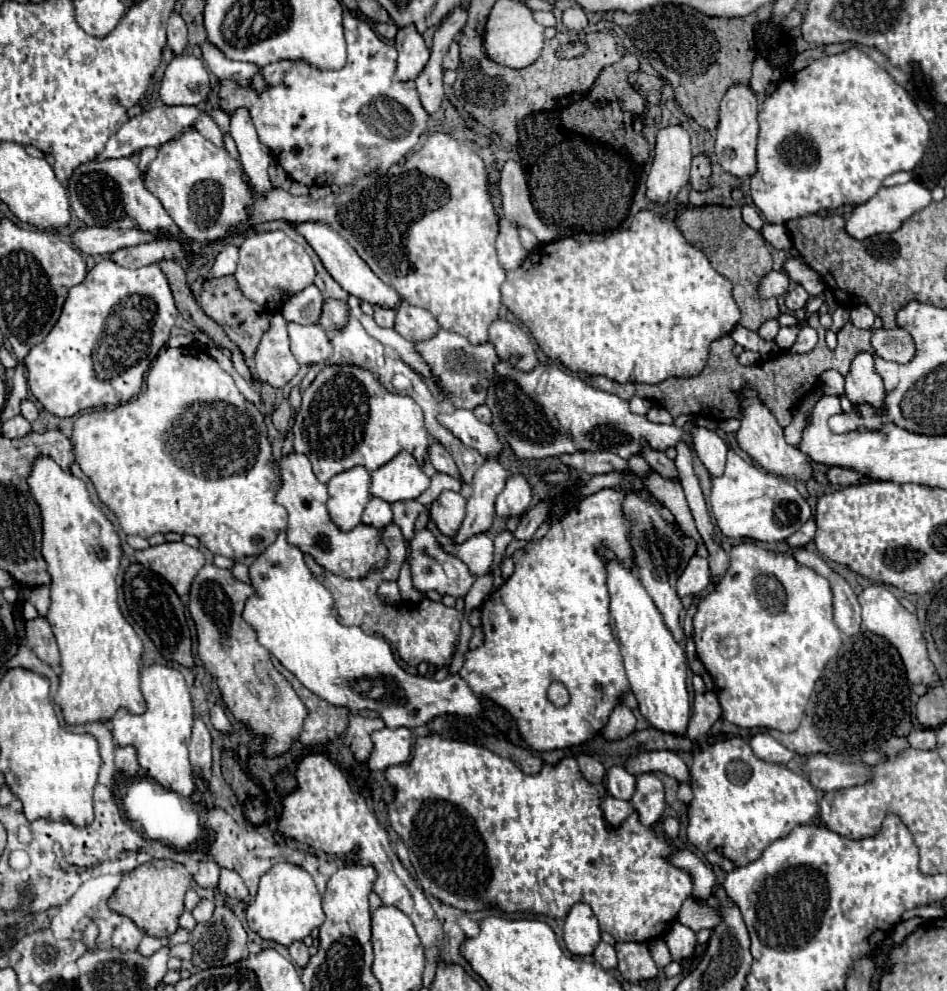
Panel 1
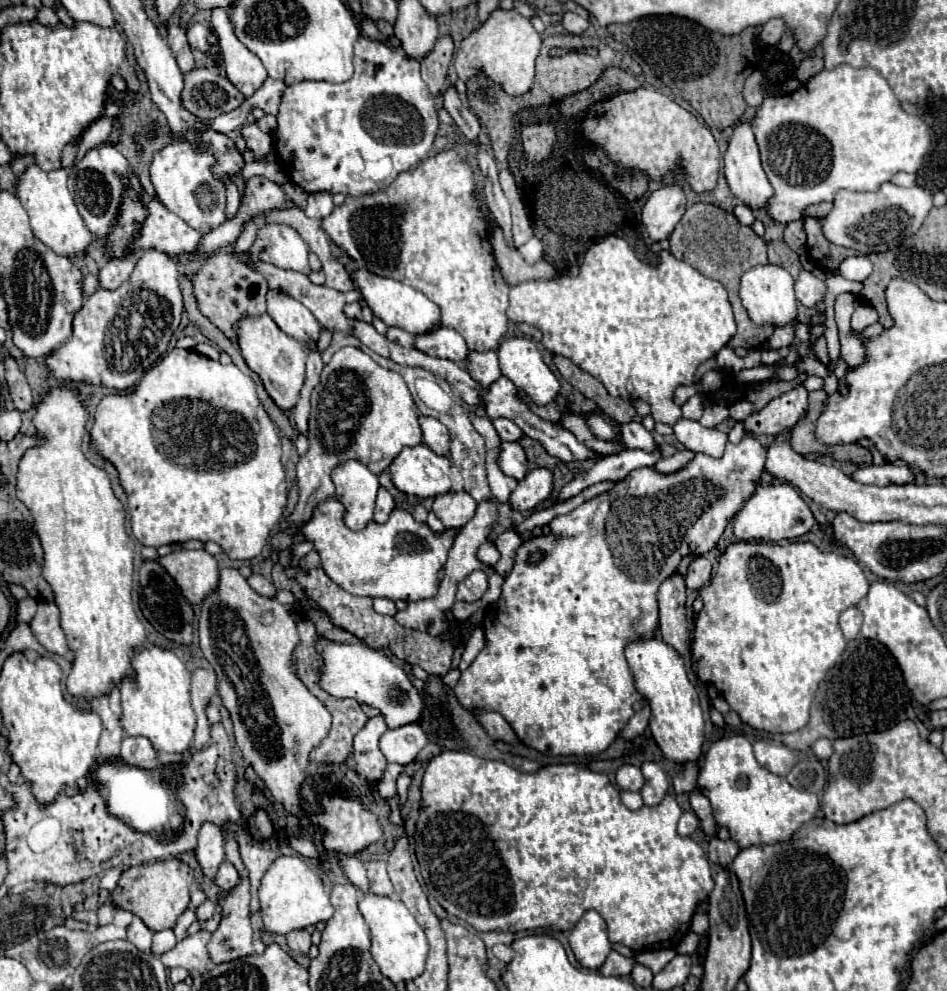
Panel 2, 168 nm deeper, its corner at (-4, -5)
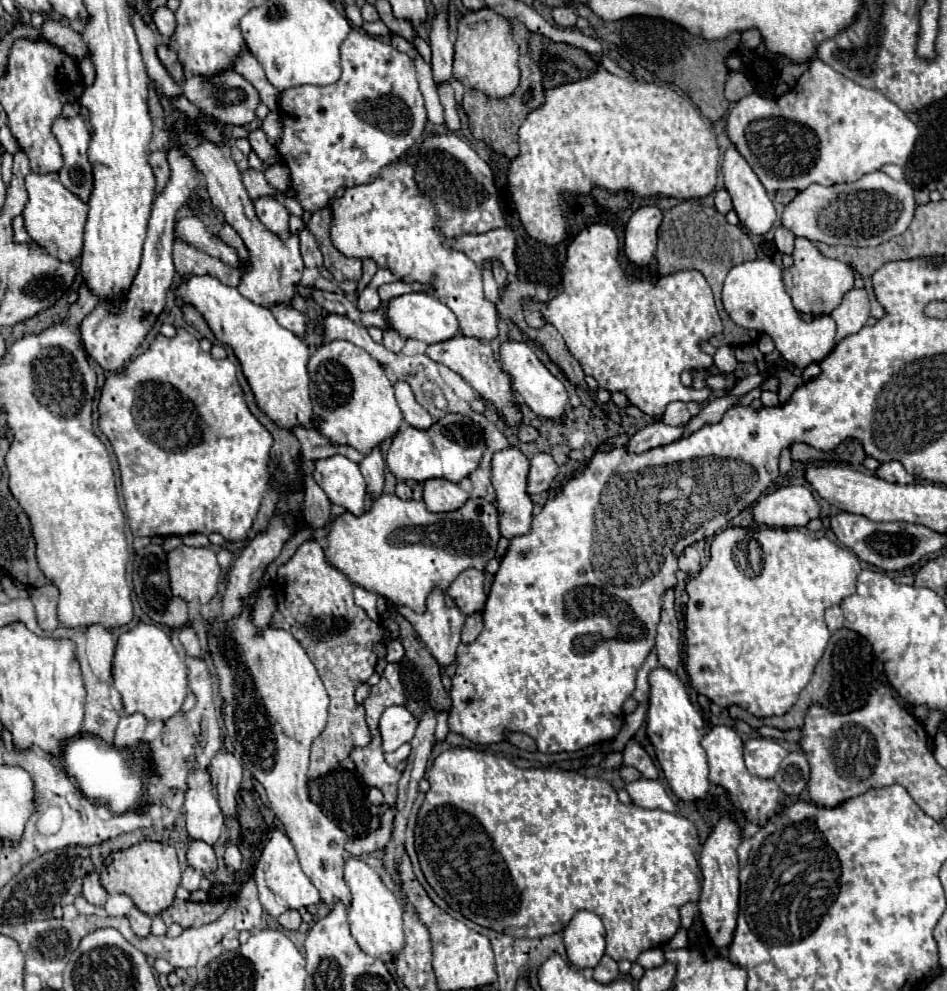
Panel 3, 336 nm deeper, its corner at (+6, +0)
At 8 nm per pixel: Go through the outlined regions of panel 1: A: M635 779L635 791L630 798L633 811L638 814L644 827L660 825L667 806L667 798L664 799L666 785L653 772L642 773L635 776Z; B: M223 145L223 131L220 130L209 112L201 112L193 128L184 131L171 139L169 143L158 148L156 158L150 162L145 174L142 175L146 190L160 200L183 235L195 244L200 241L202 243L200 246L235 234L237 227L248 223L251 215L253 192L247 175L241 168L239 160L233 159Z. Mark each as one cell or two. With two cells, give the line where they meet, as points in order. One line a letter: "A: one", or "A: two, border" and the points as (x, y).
A: one
B: two, border (193, 128), (217, 145), (222, 146)

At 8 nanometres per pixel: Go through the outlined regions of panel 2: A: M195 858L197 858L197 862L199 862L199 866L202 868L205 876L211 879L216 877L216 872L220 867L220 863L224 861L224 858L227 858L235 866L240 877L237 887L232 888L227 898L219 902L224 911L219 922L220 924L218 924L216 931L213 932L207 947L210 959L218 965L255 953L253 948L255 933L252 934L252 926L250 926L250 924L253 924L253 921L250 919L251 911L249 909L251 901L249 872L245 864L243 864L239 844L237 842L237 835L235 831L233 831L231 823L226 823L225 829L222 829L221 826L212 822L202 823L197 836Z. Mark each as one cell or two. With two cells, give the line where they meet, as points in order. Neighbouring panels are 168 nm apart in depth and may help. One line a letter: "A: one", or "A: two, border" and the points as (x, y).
A: two, border (223, 829), (224, 851), (227, 857)

